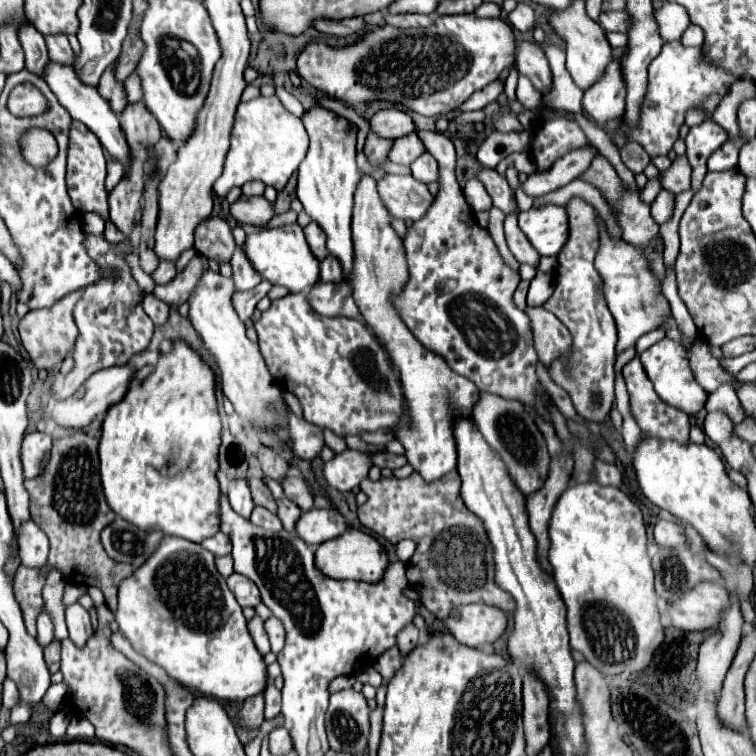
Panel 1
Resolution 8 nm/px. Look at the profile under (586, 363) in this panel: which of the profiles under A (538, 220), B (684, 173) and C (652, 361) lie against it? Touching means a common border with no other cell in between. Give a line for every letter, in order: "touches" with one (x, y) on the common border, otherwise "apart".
A: touches (568, 230)
B: apart
C: apart

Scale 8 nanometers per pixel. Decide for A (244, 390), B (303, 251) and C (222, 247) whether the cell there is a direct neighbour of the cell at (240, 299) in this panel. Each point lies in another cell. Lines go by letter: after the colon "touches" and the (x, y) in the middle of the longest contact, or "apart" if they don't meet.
A: touches (235, 309)
B: touches (268, 281)
C: apart

